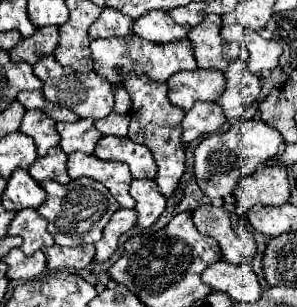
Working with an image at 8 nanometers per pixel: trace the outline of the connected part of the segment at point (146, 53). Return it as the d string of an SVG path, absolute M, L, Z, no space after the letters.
M125 35L125 37L109 37L109 39L97 39L91 41L91 53L93 53L93 61L95 61L95 73L103 75L109 83L113 83L115 87L119 85L117 79L117 69L125 67L129 71L135 71L139 75L147 75L155 81L167 81L171 75L179 73L179 71L191 71L197 69L195 57L193 57L193 47L189 43L189 39L179 39L173 43L149 43L137 35Z

